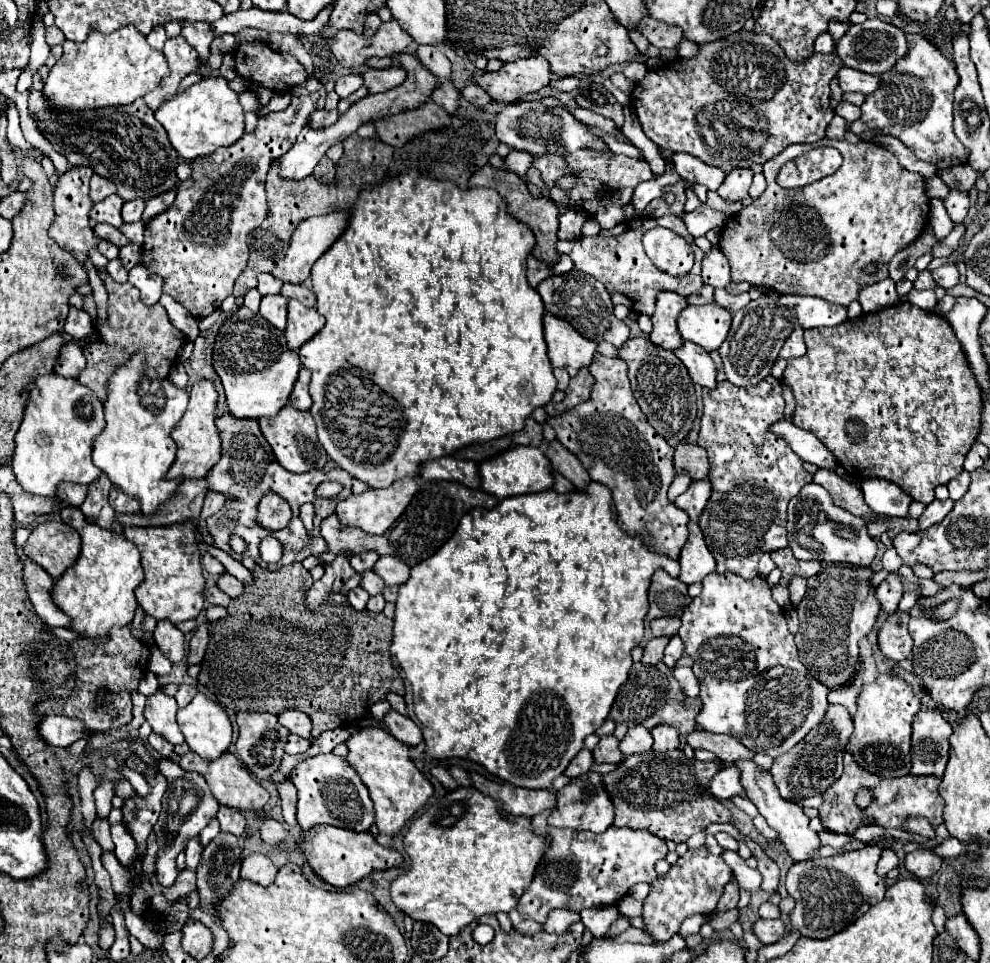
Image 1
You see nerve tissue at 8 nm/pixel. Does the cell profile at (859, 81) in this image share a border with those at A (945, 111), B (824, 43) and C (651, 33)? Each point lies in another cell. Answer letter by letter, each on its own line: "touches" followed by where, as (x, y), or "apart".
A: touches (876, 87)
B: apart
C: apart

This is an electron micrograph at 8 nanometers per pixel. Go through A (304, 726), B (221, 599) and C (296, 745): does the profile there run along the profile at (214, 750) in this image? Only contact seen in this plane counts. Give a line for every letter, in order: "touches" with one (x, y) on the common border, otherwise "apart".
A: apart
B: apart
C: apart

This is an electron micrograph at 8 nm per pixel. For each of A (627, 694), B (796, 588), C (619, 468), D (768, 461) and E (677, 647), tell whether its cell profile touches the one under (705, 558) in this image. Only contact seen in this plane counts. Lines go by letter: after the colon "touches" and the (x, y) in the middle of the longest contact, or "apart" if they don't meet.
A: apart
B: apart
C: touches (685, 542)
D: touches (706, 545)
E: apart

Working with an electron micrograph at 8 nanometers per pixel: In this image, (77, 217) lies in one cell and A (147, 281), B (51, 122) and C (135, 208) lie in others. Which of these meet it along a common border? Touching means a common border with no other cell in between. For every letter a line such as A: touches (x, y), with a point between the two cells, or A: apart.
A: apart
B: touches (83, 166)
C: apart

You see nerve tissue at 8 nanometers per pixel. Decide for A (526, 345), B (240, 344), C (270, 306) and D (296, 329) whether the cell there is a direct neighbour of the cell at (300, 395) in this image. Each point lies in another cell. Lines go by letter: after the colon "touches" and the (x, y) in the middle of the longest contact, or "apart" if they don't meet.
A: touches (308, 385)
B: touches (294, 384)
C: apart
D: apart

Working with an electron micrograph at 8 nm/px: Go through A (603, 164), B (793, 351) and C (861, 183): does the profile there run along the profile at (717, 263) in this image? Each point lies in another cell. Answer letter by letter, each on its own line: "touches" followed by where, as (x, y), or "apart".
A: apart
B: apart
C: touches (726, 260)

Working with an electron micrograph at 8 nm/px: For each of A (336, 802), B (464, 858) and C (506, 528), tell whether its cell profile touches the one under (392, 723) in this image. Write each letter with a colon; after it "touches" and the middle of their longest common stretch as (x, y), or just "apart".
A: apart
B: apart
C: touches (417, 725)

